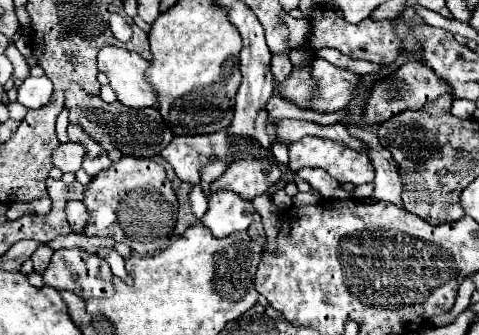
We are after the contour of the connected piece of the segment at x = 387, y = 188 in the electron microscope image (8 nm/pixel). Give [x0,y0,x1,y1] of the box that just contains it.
[348,124,404,208]

